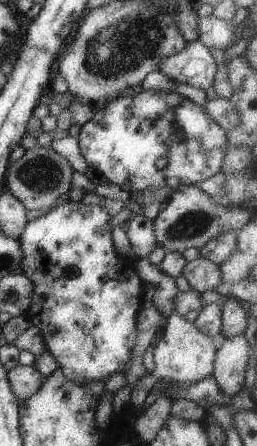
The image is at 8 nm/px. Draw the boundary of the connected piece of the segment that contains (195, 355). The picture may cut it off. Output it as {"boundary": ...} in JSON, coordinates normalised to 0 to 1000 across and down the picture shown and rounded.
{"boundary":[[[673,700],[646,715],[638,749],[599,778],[603,825],[576,845],[553,845],[514,874],[572,872],[584,877],[599,863],[638,848],[712,859],[770,857],[813,845],[833,832],[837,794],[860,760],[794,749],[751,722],[724,720],[704,704]]]}

